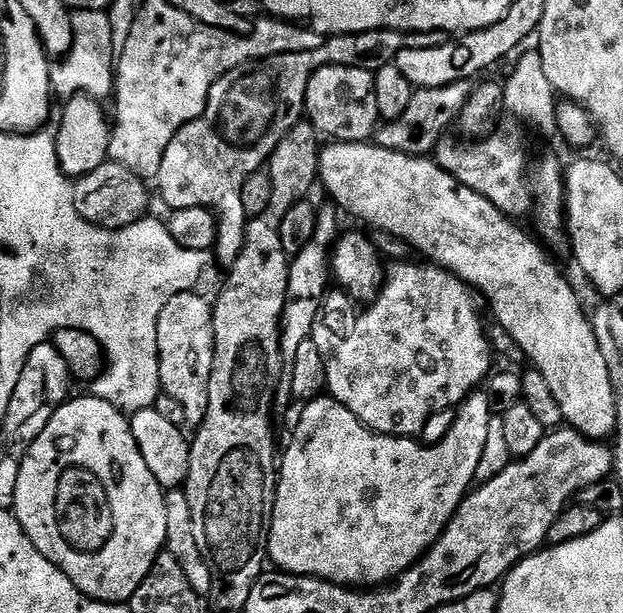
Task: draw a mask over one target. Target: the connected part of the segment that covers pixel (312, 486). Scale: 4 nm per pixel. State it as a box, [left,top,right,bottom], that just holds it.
[266,393,492,589]

